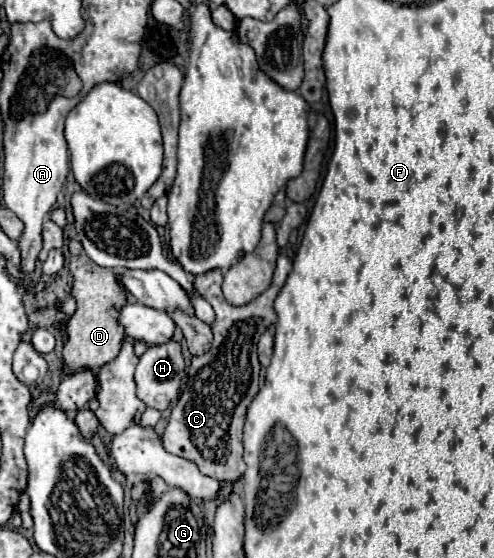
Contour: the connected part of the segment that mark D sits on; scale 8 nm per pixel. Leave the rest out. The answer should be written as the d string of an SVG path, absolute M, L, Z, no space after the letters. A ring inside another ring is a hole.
M79 240L69 242L71 252L71 274L73 274L73 298L77 300L77 312L71 316L67 324L69 342L63 348L65 364L71 370L81 368L99 368L111 362L125 340L125 328L119 324L119 310L129 302L129 292L121 286L119 276L111 268L97 266L83 250Z

